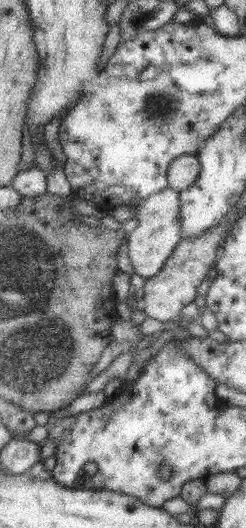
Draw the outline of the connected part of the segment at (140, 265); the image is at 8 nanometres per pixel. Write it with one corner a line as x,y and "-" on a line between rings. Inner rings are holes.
166,187
162,192
153,193
147,197
140,206
136,207
135,227
126,234
127,255
136,277
147,280
156,276
167,257
181,241
178,218
180,211
179,193

